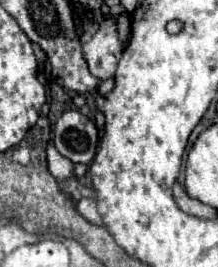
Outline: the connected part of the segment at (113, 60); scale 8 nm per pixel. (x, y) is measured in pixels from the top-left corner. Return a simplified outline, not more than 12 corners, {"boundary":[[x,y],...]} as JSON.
{"boundary":[[103,20],[81,50],[93,76],[113,76],[123,52]]}

